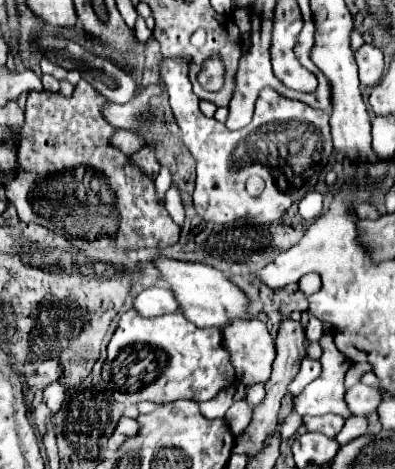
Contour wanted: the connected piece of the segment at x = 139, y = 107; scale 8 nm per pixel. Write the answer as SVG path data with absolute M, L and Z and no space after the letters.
M156 83L148 86L148 88L142 88L138 97L134 97L132 101L128 101L128 103L124 103L124 105L114 105L114 103L106 101L106 103L102 105L102 115L104 115L104 119L106 119L112 127L136 131L136 129L144 127L146 119L152 117L152 115L148 113L148 109L146 109L148 97L155 94L161 95L163 90L164 86Z

